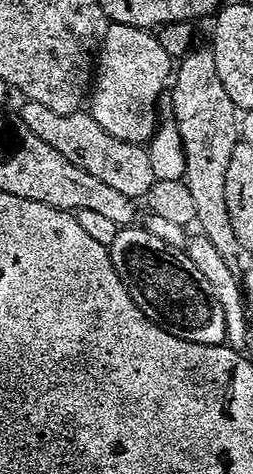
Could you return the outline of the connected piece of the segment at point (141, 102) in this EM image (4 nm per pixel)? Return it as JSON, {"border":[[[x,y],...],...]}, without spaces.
{"border":[[[110,23],[96,57],[91,92],[93,104],[89,106],[89,113],[118,139],[146,143],[156,129],[155,112],[172,70],[173,60],[154,33],[131,25]]]}

